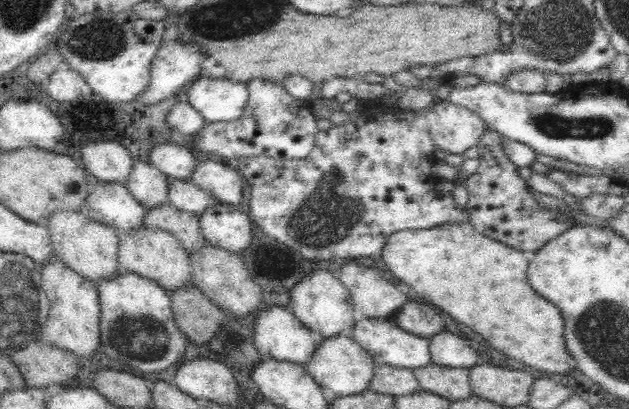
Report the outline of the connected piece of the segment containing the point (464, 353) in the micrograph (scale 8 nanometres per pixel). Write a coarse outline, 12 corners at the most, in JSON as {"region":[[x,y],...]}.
{"region":[[459,335],[430,337],[431,361],[467,370],[477,351]]}

